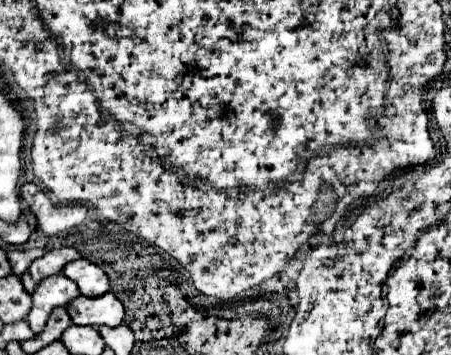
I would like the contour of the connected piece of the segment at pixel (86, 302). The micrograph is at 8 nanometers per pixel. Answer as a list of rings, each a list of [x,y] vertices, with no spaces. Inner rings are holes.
[[[107,292],[99,298],[79,296],[71,304],[67,304],[67,312],[69,312],[73,324],[93,326],[93,328],[99,328],[99,326],[115,328],[115,326],[123,324],[123,318],[125,318],[123,304],[111,292]]]

